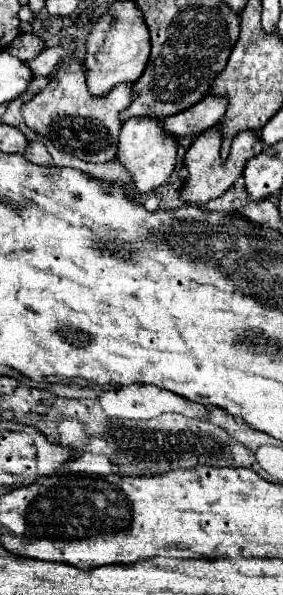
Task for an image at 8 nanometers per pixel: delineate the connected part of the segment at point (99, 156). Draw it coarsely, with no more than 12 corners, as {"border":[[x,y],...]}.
{"border":[[63,61],[23,105],[59,151],[107,163],[133,83],[87,91],[81,61]]}

